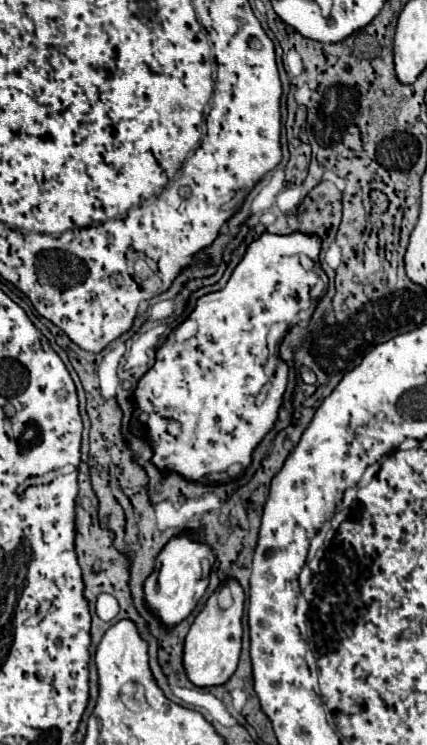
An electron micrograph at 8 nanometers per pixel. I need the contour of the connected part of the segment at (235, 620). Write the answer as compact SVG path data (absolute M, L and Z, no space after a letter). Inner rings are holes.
M236 578L226 582L232 586L234 604L228 610L222 610L216 602L216 592L208 598L202 612L196 616L184 646L184 668L192 684L196 686L218 686L224 684L236 670L240 650L242 650L242 614L244 614L244 590Z

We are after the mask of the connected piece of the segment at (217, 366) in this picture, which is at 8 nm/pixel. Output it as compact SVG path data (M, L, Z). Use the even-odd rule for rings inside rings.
M300 232L288 234L288 236L262 234L256 242L252 242L252 244L248 246L248 250L246 250L242 262L240 262L240 264L236 266L236 270L232 272L232 276L230 276L228 284L224 286L224 290L212 292L212 294L208 294L208 296L204 296L204 298L198 300L198 306L194 308L192 314L194 314L194 320L200 324L200 332L198 332L194 338L190 338L188 342L184 342L184 344L178 344L178 342L174 342L174 338L168 338L168 340L158 348L158 352L156 352L156 364L140 378L140 382L138 382L138 386L136 386L134 394L132 394L132 398L134 398L134 402L136 402L136 410L138 410L136 418L138 418L140 426L146 428L148 436L156 442L156 444L152 444L152 446L154 446L154 458L152 458L152 462L154 462L162 472L178 472L178 474L182 474L182 476L188 478L188 480L212 482L216 474L224 474L224 472L226 472L230 466L234 466L234 464L240 464L240 466L244 466L244 468L250 464L250 460L252 460L252 450L258 446L258 442L266 436L266 432L274 426L274 422L276 422L276 418L278 418L278 408L280 408L280 404L282 404L282 394L284 394L286 382L288 382L288 370L276 370L272 376L266 376L266 372L264 372L264 364L266 364L266 360L268 360L266 336L268 336L270 326L272 326L274 322L278 322L278 320L306 320L306 318L310 316L310 288L320 280L320 270L318 270L318 266L314 266L314 268L310 268L310 270L304 270L304 268L300 266L300 254L302 254L302 256L308 256L310 260L316 262L316 260L318 260L318 252L320 252L320 238L318 238L318 236L306 236L306 234L300 234ZM168 420L176 420L176 422L182 424L182 434L180 434L180 436L172 436L172 434L168 432Z

